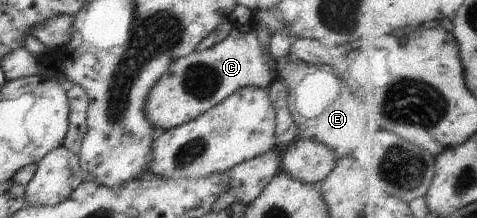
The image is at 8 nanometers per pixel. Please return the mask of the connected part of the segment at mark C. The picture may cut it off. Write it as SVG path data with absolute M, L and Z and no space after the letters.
M235 25L230 30L229 36L225 40L219 41L215 46L202 51L193 51L189 56L184 56L174 60L179 64L179 72L169 72L159 77L159 80L151 87L147 93L144 104L144 113L151 125L162 128L164 131L177 128L187 121L192 121L202 112L217 106L236 90L243 87L254 86L267 89L268 86L277 78L277 71L271 71L267 62L272 58L269 48L265 48L259 42L255 32L244 32L241 27Z

